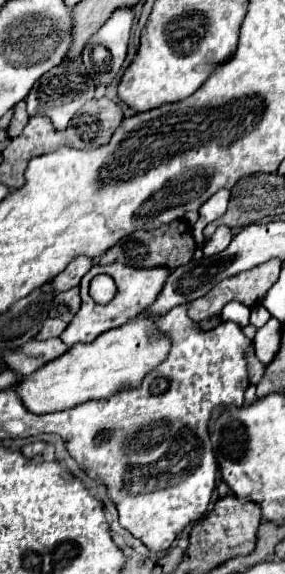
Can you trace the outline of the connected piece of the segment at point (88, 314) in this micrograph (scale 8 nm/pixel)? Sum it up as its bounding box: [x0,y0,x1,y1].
[61,264,171,346]

